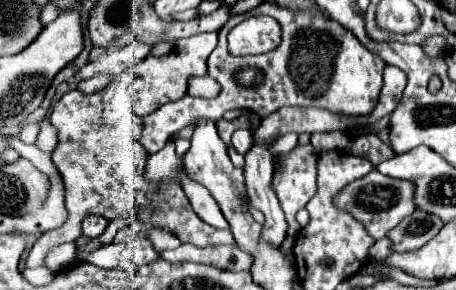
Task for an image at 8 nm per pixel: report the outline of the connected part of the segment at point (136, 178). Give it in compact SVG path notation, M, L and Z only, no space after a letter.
M79 89L65 93L55 103L53 113L49 115L49 121L57 129L59 143L57 143L57 149L53 151L53 163L61 171L63 181L65 181L65 205L67 205L69 217L61 227L43 233L35 241L35 245L31 247L29 257L27 257L27 267L43 265L43 259L51 251L51 247L55 247L59 243L67 243L67 241L77 241L81 235L81 221L87 215L99 215L99 217L105 217L107 221L129 215L131 223L145 223L155 229L167 229L167 231L175 233L175 237L179 237L181 243L193 243L197 247L235 243L229 229L215 229L197 217L197 213L193 211L187 195L183 193L183 189L177 181L167 181L167 183L157 185L157 183L151 183L145 179L145 163L149 159L149 153L143 151L143 147L135 141L135 135L133 135L135 115L127 113L127 111L121 111L121 115L119 115L119 111L115 111L115 109L111 111L111 105L107 105L103 93L93 93L87 97Z

